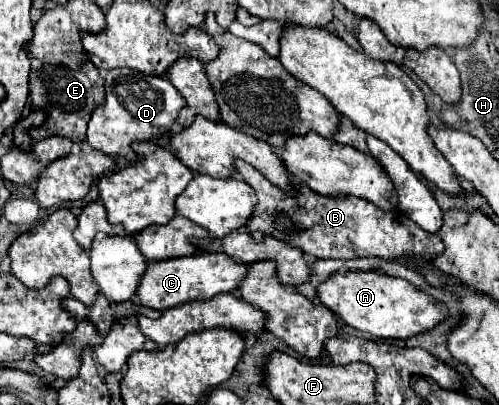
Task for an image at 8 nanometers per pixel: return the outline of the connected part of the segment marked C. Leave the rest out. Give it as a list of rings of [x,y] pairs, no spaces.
[[[197,252],[191,256],[181,256],[177,260],[175,258],[157,260],[157,262],[149,262],[145,274],[141,276],[135,296],[147,308],[167,310],[189,300],[209,300],[215,294],[231,292],[239,286],[245,272],[247,272],[245,264],[235,262],[223,252]]]

